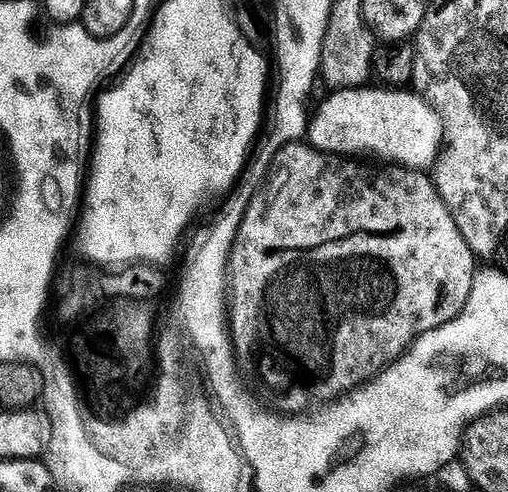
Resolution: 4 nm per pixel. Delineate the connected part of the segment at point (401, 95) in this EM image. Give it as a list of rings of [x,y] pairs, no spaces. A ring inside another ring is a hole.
[[[371,86],[331,91],[327,100],[313,113],[309,121],[308,140],[322,152],[332,152],[335,156],[347,158],[370,158],[379,156],[379,161],[394,166],[430,170],[437,165],[444,152],[444,125],[439,111],[426,99],[425,95],[414,90],[399,90],[394,86]]]

